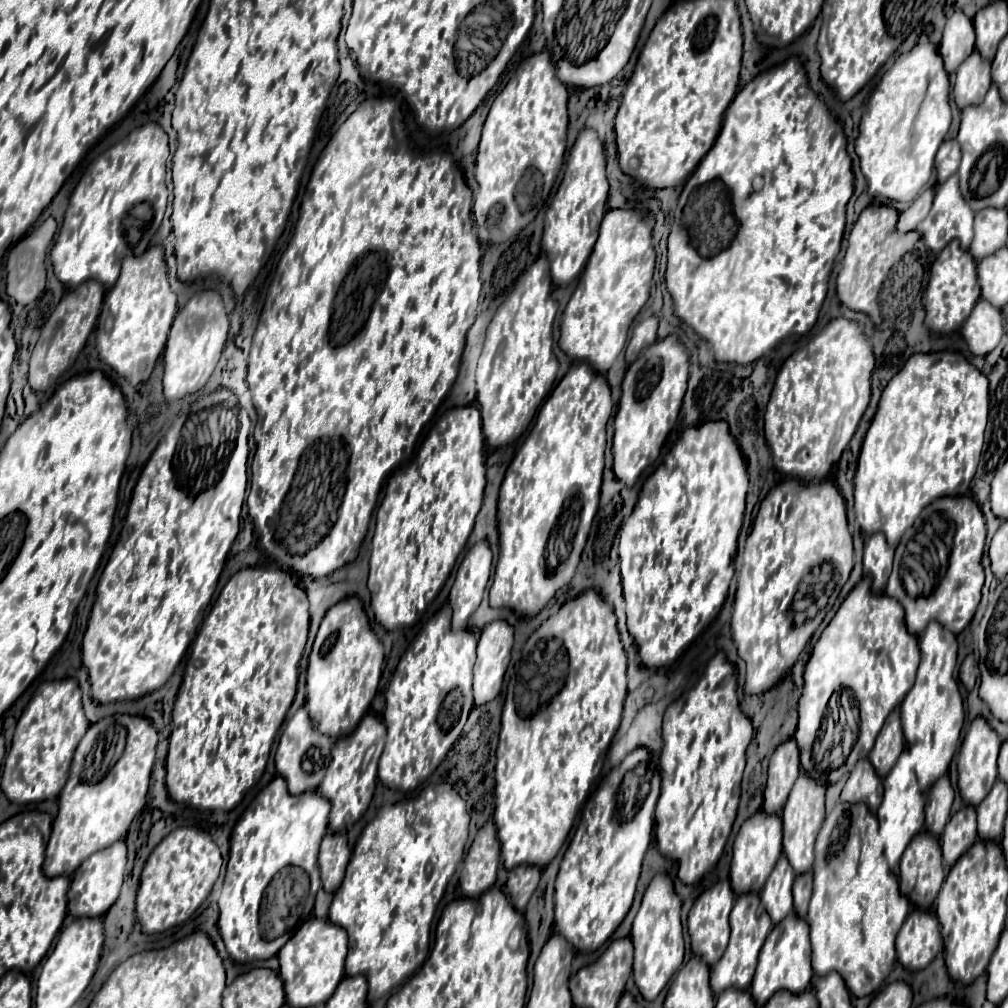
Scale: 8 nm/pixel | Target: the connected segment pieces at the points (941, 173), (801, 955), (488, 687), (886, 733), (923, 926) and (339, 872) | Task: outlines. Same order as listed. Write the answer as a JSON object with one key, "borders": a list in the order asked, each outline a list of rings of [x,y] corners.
{"borders":[[[[957,140],[943,142],[937,156],[935,156],[935,168],[937,168],[939,184],[943,184],[949,176],[953,176],[957,172],[959,164],[961,164],[961,148],[959,148]]],[[[789,914],[781,924],[769,932],[765,946],[759,954],[757,972],[751,984],[751,996],[757,1006],[765,1006],[765,1000],[773,996],[773,992],[805,992],[811,986],[813,968],[811,968],[811,948],[809,948],[809,924],[797,914]]],[[[497,620],[485,626],[477,646],[477,662],[473,676],[475,706],[483,706],[499,696],[503,676],[511,660],[511,646],[513,628],[505,620]]],[[[893,710],[877,736],[875,748],[869,754],[869,760],[881,778],[887,776],[887,772],[893,768],[903,750],[905,750],[905,740],[899,722],[899,710]]],[[[911,912],[897,934],[897,962],[905,970],[923,970],[941,950],[939,920],[931,912]]],[[[327,834],[319,850],[319,872],[325,892],[335,892],[341,886],[351,850],[347,846],[345,834]]]]}

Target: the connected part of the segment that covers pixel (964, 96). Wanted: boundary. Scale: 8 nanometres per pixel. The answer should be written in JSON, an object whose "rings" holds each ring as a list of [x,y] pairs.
{"rings":[[[975,50],[957,70],[953,98],[959,110],[981,104],[981,100],[985,100],[989,86],[991,86],[991,64],[983,60],[981,54]]]}

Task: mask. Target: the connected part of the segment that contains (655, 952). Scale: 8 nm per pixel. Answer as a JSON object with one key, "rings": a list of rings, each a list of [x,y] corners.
{"rings":[[[657,874],[653,882],[649,884],[641,908],[635,916],[633,930],[631,930],[631,942],[635,946],[635,964],[633,964],[633,978],[635,984],[645,1000],[655,1000],[661,990],[667,986],[671,976],[679,970],[685,956],[685,944],[683,944],[683,928],[681,928],[681,900],[673,890],[673,884],[667,874]]]}

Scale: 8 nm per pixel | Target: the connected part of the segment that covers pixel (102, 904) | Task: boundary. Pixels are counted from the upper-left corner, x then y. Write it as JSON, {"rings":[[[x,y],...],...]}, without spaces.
{"rings":[[[123,840],[115,842],[113,846],[95,852],[93,856],[89,856],[79,870],[73,874],[71,880],[71,888],[69,888],[69,914],[73,918],[101,918],[107,914],[107,910],[115,904],[123,878],[125,878],[125,862],[127,862],[127,846]]]}

